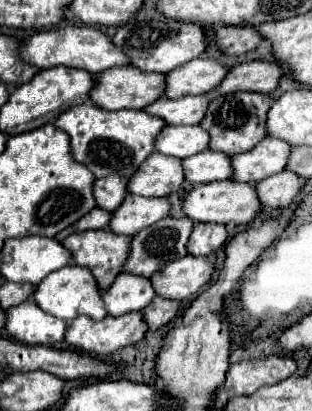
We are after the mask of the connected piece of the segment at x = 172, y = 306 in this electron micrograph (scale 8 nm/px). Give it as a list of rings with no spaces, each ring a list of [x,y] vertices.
[[[154,298],[150,306],[146,306],[142,310],[148,326],[152,330],[158,330],[162,326],[166,326],[168,322],[172,322],[176,318],[176,314],[180,312],[182,308],[182,302],[178,300],[172,300],[172,298]]]

